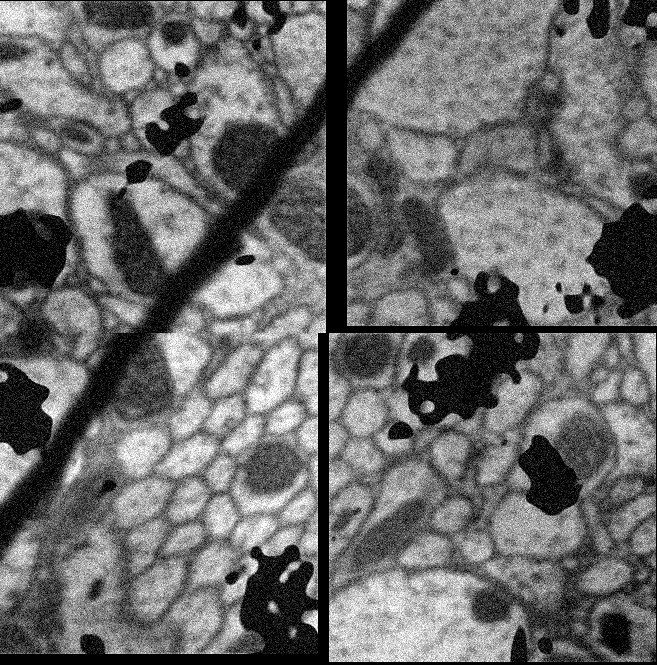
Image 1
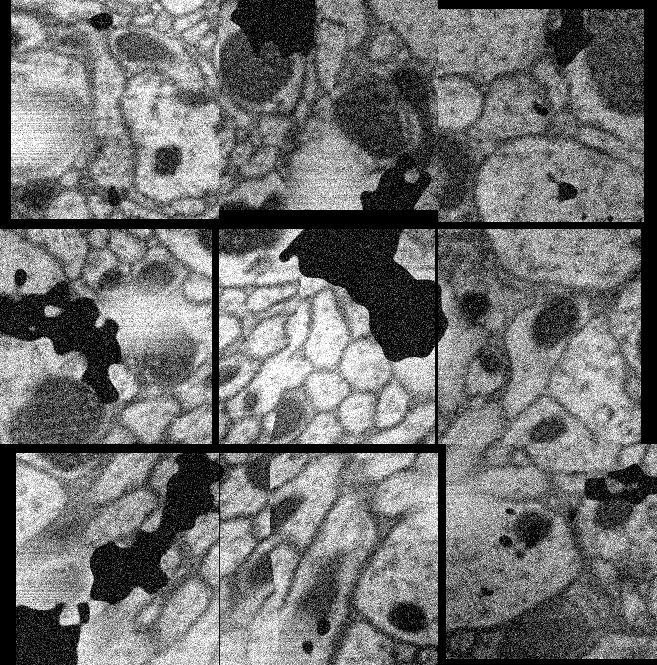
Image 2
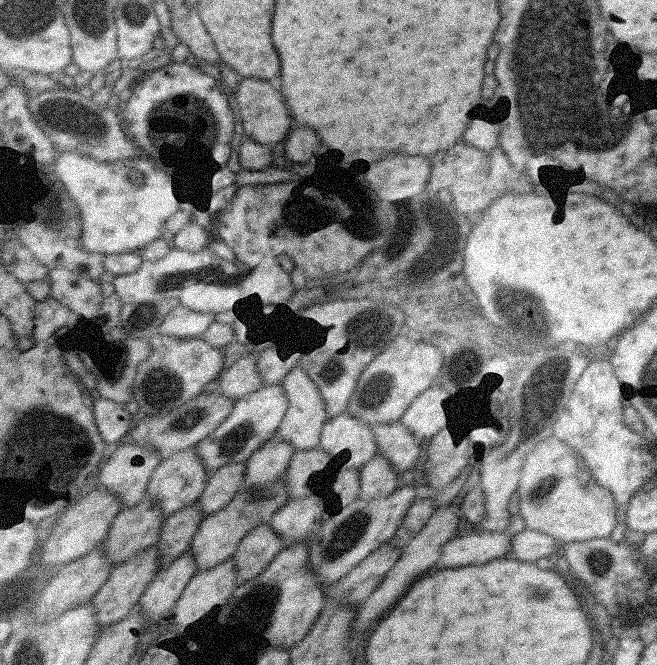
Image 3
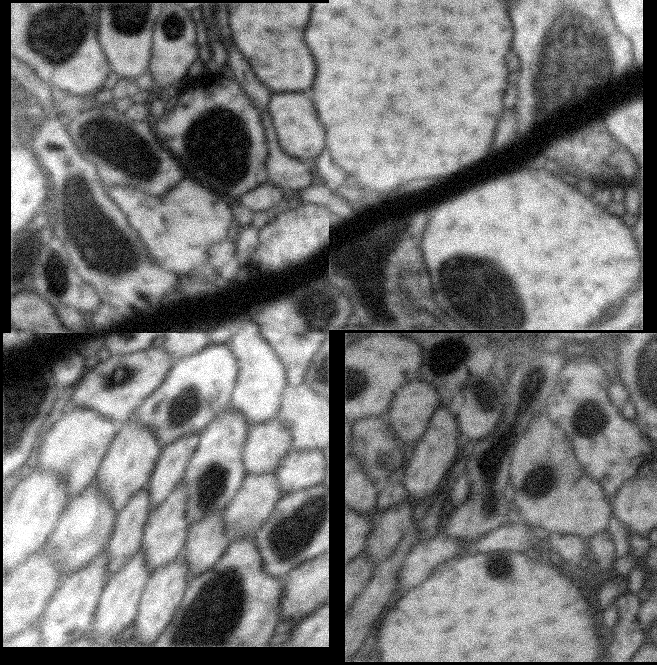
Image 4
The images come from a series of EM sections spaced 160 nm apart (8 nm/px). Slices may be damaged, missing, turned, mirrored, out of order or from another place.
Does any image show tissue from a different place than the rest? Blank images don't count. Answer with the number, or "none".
none

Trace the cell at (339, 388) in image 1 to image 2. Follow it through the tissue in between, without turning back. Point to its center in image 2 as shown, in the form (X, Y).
(330, 335)

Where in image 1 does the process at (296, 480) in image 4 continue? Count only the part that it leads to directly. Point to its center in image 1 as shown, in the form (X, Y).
(363, 454)

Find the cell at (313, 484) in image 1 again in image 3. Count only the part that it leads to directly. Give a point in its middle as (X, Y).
(300, 518)

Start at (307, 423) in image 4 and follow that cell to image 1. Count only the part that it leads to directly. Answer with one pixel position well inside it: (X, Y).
(367, 412)

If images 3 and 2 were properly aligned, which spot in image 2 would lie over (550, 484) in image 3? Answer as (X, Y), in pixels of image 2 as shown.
(540, 436)

